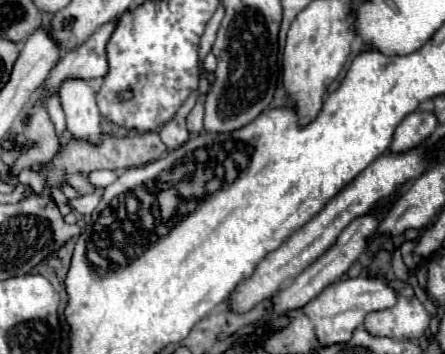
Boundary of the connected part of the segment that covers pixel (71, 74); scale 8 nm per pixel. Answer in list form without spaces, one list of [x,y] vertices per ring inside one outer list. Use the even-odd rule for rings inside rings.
[[[112,18],[104,26],[100,26],[82,46],[64,52],[60,58],[60,66],[52,70],[52,78],[48,78],[48,86],[42,92],[42,98],[48,94],[58,92],[58,86],[64,78],[98,78],[108,74],[108,60],[106,60],[106,44],[116,30],[120,18]]]

